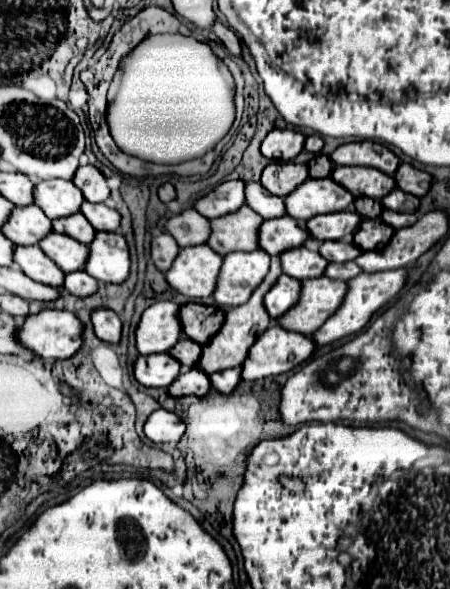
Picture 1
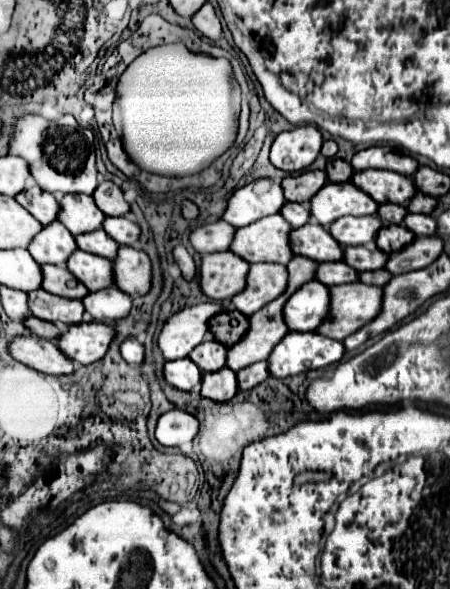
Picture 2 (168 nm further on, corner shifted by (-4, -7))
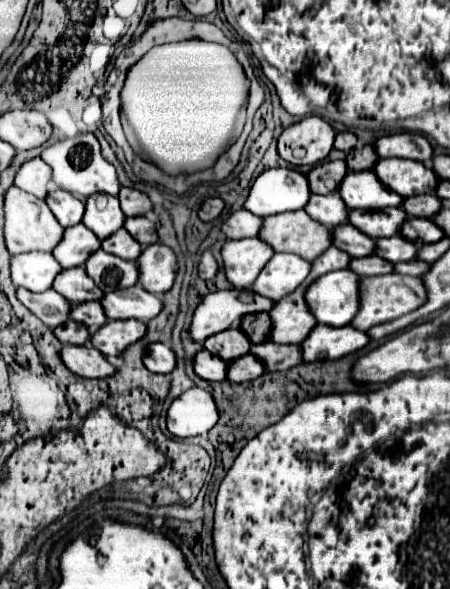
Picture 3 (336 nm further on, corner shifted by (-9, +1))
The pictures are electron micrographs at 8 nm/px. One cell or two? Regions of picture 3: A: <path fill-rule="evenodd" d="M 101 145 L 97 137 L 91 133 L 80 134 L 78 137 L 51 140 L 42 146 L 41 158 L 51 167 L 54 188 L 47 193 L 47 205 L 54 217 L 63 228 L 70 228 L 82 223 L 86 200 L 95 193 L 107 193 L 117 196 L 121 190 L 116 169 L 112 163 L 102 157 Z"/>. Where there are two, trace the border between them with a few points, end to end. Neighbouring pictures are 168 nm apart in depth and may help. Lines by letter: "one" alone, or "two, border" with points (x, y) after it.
A: two, border (54, 187), (56, 186), (71, 192), (84, 202)

